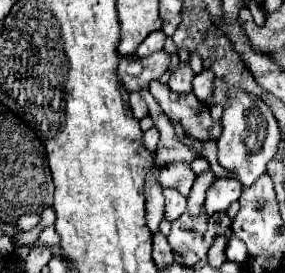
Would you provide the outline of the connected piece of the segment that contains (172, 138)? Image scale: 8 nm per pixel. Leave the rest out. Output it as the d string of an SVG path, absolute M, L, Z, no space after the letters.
M148 89L140 92L144 98L149 115L152 117L154 125L160 129L160 145L156 149L156 159L154 159L154 169L158 165L170 163L170 161L182 161L182 163L192 163L200 153L196 149L188 149L176 135L174 127L171 125L169 118L162 111L159 104L150 94Z

